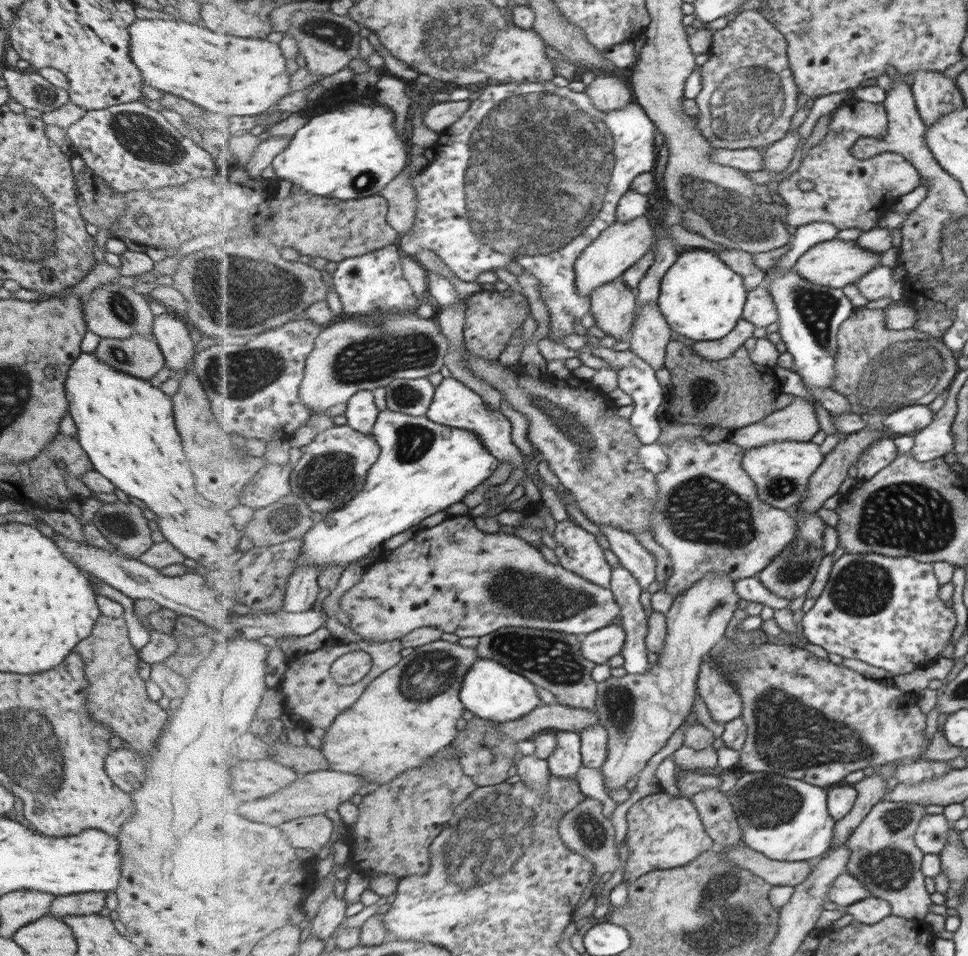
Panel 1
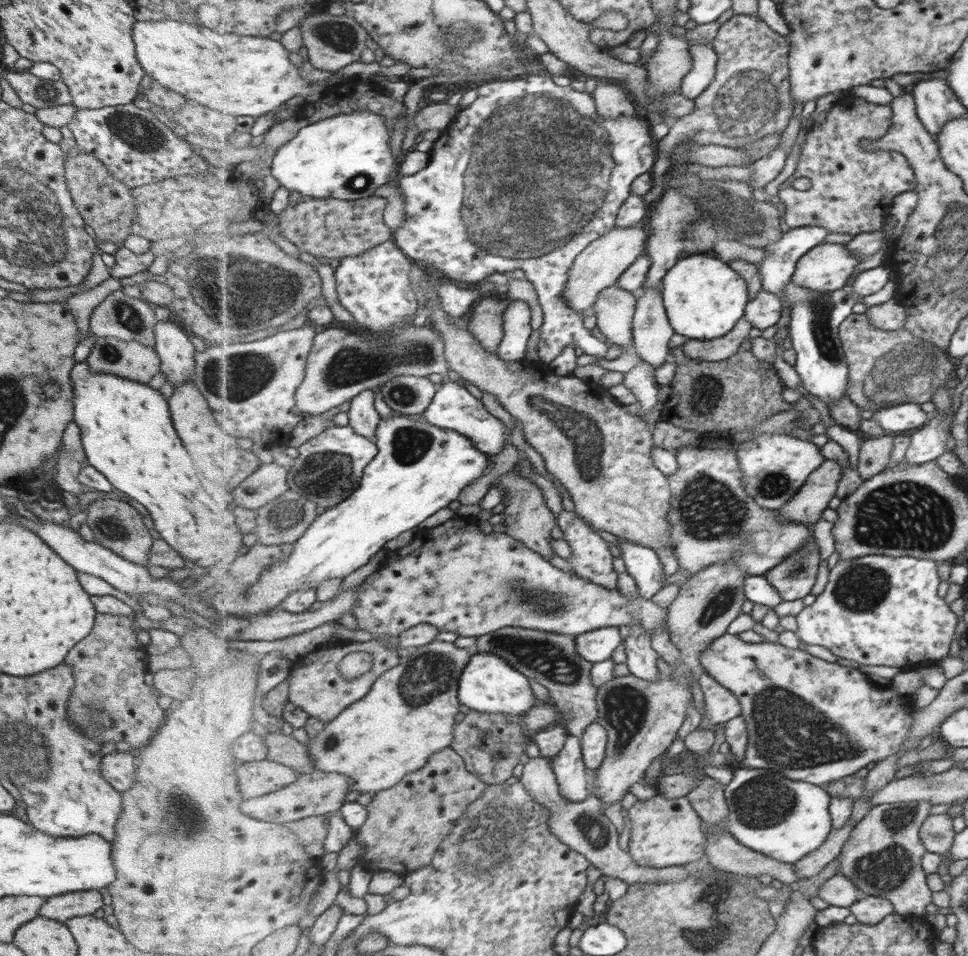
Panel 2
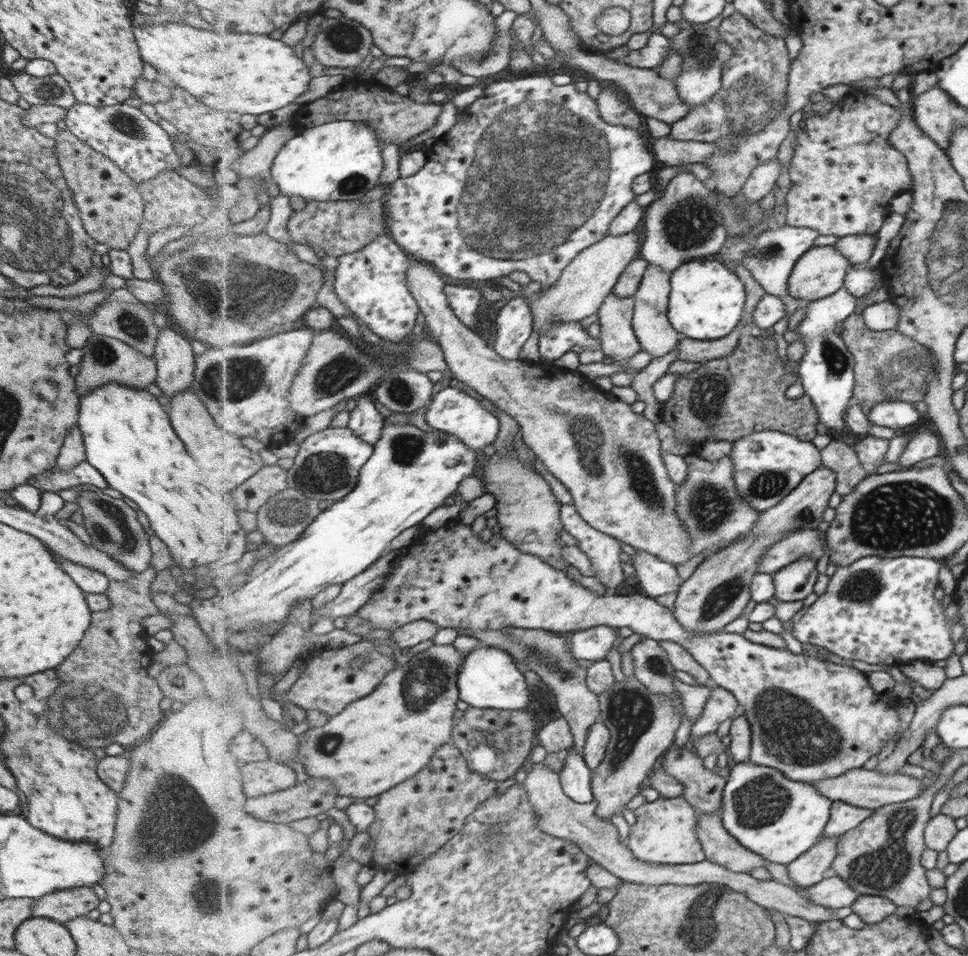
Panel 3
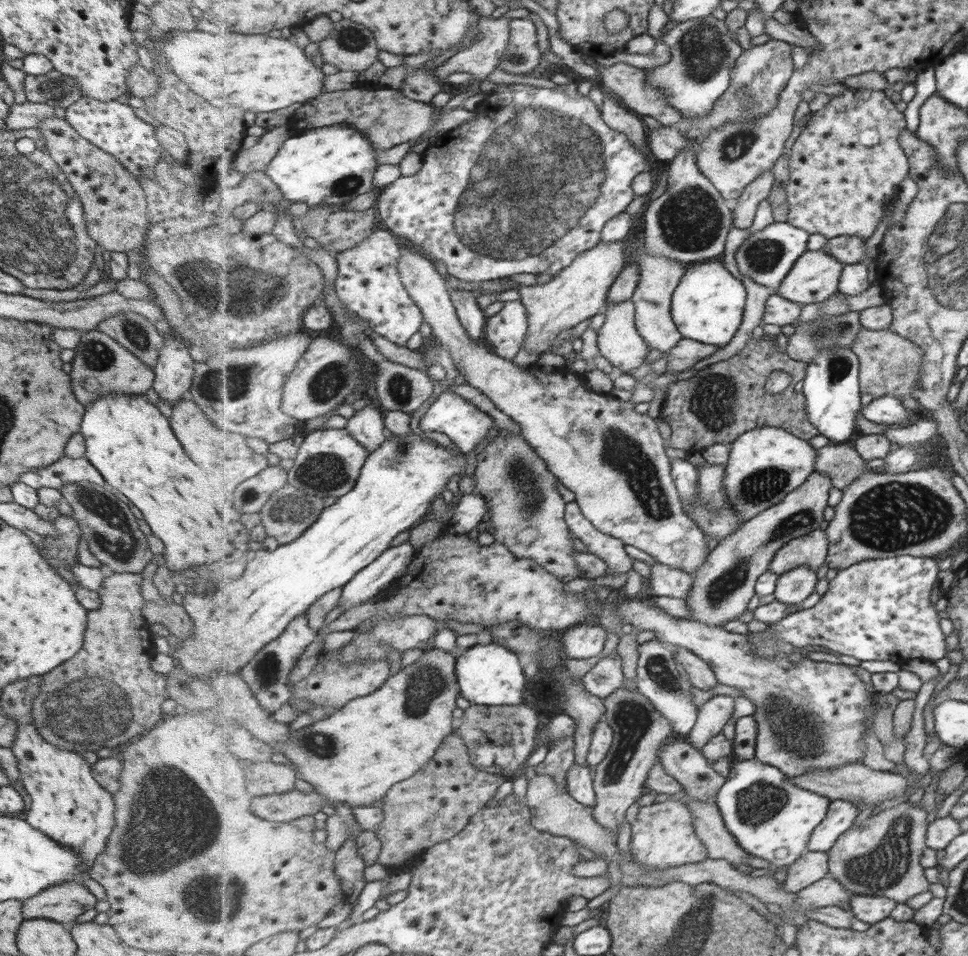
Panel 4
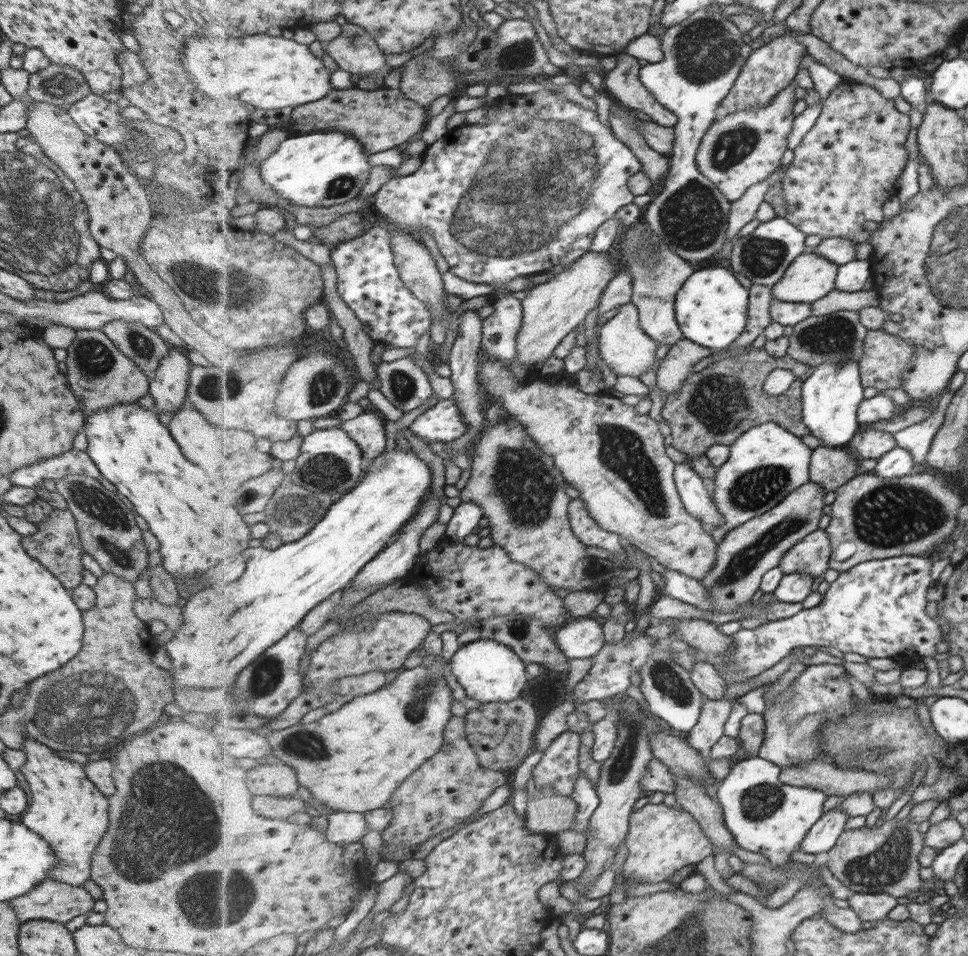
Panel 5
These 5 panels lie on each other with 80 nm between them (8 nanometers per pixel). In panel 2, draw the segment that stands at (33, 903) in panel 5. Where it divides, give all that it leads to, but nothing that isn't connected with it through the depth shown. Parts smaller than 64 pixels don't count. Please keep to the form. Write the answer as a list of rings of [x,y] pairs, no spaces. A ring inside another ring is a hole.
[[[83,890],[45,897],[37,916],[64,923],[71,918],[92,915],[102,906],[97,890]]]

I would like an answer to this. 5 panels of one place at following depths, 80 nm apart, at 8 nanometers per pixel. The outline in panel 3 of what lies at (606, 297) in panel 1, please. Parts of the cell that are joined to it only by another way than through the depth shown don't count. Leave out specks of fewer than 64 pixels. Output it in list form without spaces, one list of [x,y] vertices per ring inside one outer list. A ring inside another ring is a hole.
[[[612,292],[597,314],[602,351],[614,362],[628,360],[642,350],[634,329],[635,305],[634,297],[620,297]]]

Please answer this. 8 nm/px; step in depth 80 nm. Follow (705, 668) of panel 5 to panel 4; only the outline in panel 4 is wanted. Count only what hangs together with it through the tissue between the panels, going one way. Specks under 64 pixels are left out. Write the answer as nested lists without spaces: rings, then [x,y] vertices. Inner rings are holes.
[[[670,646],[672,650],[676,649],[674,657],[685,668],[685,673],[695,687],[702,690],[711,690],[715,688],[718,681],[715,671],[700,656],[695,655],[692,651],[681,646]]]

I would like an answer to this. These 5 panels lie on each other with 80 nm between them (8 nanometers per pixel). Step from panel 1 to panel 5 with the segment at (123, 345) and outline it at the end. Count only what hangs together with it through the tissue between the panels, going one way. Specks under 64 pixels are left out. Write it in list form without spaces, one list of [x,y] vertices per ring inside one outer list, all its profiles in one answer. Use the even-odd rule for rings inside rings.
[[[75,330],[75,337],[65,350],[64,376],[84,416],[97,409],[135,403],[147,393],[147,376],[129,358],[125,358],[100,330]]]

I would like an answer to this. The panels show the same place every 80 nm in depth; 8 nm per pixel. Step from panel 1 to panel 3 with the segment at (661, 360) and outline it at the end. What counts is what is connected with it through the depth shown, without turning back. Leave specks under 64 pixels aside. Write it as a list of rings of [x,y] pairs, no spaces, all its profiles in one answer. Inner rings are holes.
[[[650,263],[646,276],[641,280],[639,290],[633,294],[636,300],[634,308],[634,329],[638,335],[642,350],[650,354],[652,359],[669,354],[679,342],[679,331],[672,325],[668,317],[669,295],[671,294],[671,275],[674,270],[664,270],[658,264]]]

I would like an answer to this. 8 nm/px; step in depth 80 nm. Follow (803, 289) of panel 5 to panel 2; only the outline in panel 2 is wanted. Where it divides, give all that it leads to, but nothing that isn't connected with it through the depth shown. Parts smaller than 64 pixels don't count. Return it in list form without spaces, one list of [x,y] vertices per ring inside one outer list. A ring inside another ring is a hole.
[[[822,243],[798,262],[793,281],[814,291],[841,290],[857,276],[859,264],[860,258],[844,244]]]

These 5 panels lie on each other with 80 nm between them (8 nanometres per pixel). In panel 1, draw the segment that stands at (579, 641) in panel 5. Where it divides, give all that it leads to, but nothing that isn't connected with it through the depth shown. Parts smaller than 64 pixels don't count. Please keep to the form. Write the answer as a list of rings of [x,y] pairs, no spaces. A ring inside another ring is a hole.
[[[613,623],[584,636],[582,654],[592,664],[605,664],[613,656],[622,655],[626,636],[624,627],[620,623]]]

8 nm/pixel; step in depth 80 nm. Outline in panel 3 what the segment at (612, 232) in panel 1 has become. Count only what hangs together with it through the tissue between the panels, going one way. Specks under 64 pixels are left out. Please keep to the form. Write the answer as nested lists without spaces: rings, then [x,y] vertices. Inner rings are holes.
[[[637,232],[622,235],[607,235],[603,240],[579,253],[574,261],[563,271],[561,278],[549,288],[543,288],[534,294],[528,294],[521,286],[511,281],[508,275],[497,279],[500,287],[517,291],[525,297],[534,312],[534,326],[540,334],[553,323],[566,323],[583,320],[587,316],[598,314],[603,301],[611,294],[618,284],[626,268],[639,257],[642,252],[641,238]]]

